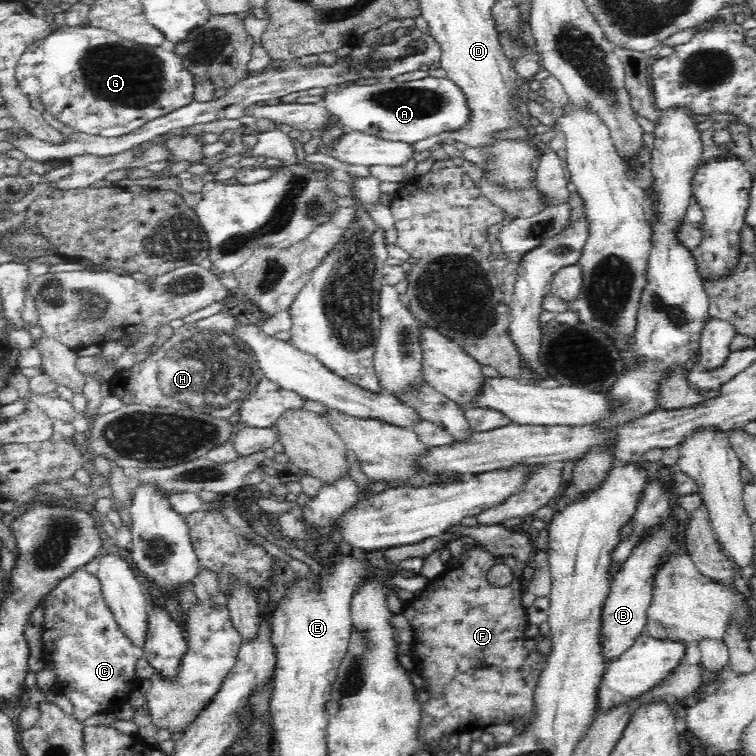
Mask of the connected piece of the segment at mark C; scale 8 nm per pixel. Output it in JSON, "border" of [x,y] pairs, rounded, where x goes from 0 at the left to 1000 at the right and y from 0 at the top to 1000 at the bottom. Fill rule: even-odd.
{"border":[[[101,753],[62,787],[57,800],[58,865],[74,897],[69,914],[93,926],[103,952],[157,937],[171,917],[184,910],[180,878],[190,868],[190,858],[160,832],[136,791],[128,762]]]}

